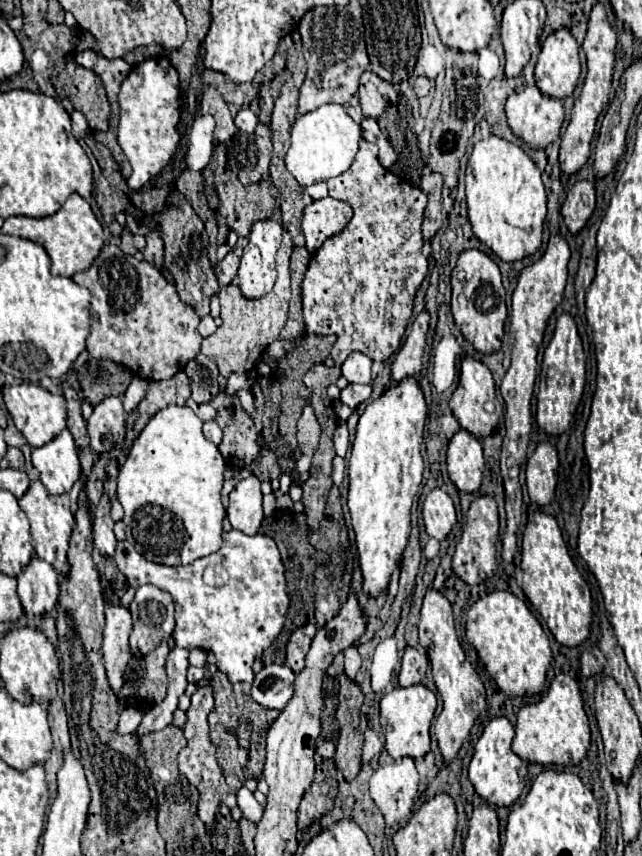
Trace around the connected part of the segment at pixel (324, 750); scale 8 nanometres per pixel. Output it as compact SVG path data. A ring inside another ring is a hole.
M318 739L316 751L318 751L318 755L320 755L322 759L332 759L332 757L334 757L334 751L336 751L336 745L334 745L334 741Z

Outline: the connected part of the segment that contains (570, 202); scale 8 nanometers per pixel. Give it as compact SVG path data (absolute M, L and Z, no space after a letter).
M576 181L562 205L562 217L572 233L578 233L590 219L596 203L596 189L590 181Z

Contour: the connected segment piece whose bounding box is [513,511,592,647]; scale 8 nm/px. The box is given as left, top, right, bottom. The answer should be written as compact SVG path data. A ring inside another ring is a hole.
M534 511L528 517L526 529L522 535L522 568L521 553L515 555L513 563L518 585L526 593L530 603L538 609L538 613L546 619L556 641L568 647L580 645L590 633L592 597L590 597L590 589L586 581L578 573L568 553L562 531L552 515L544 511Z

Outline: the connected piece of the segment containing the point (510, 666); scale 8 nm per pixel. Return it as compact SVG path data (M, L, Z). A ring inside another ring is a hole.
M492 591L480 597L468 611L466 637L506 695L536 695L544 689L546 671L552 661L550 641L536 615L514 593Z

